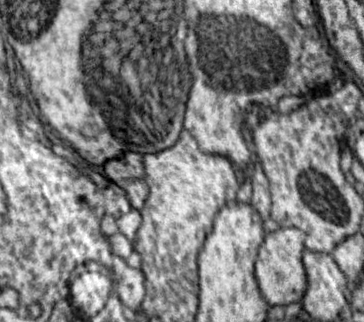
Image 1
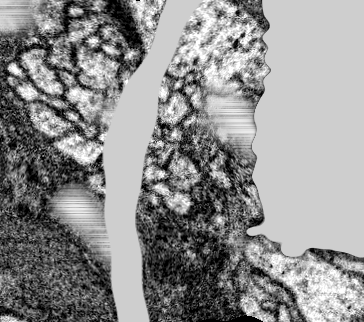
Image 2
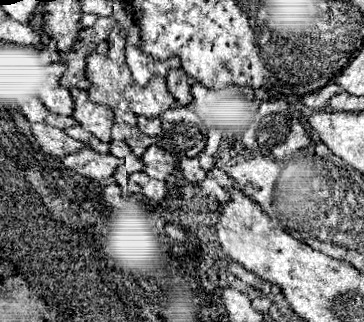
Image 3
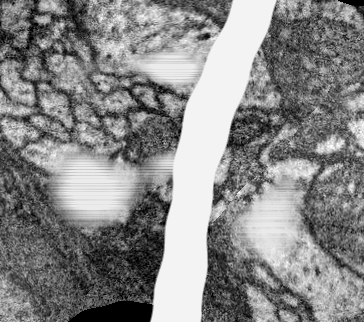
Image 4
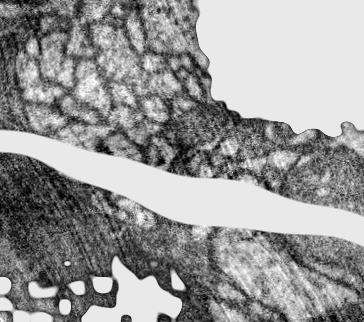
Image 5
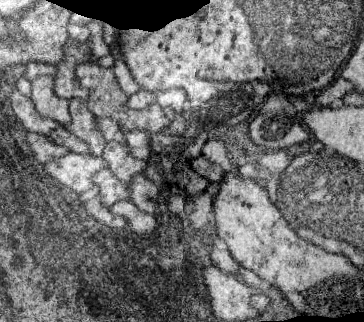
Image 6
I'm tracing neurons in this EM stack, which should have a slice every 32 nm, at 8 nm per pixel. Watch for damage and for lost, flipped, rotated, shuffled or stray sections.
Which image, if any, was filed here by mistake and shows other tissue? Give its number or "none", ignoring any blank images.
1

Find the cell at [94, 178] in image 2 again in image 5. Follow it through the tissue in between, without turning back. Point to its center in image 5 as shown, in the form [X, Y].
[97, 200]

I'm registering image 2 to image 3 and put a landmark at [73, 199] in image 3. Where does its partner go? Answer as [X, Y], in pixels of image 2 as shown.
[44, 191]

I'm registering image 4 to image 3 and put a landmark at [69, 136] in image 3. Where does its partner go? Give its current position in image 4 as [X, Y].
[35, 124]

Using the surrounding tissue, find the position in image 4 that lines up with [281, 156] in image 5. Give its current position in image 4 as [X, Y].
[302, 164]

